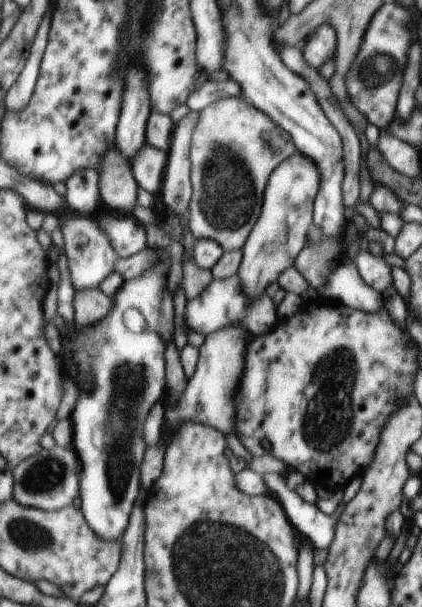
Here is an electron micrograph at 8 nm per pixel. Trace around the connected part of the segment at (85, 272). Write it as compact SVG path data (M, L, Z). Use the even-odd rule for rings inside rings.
M75 217L62 226L64 250L68 256L70 278L76 290L92 290L98 288L112 272L116 262L120 260L117 250L104 230L88 230L88 217Z

